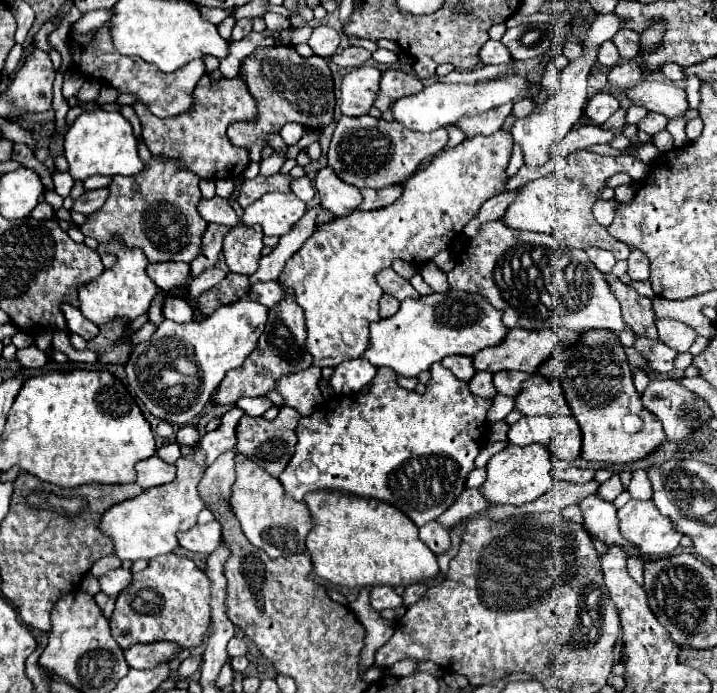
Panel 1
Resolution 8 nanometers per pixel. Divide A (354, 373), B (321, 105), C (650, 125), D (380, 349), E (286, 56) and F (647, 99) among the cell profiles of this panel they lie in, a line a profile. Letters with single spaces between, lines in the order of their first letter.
A
B E
C
D
F

